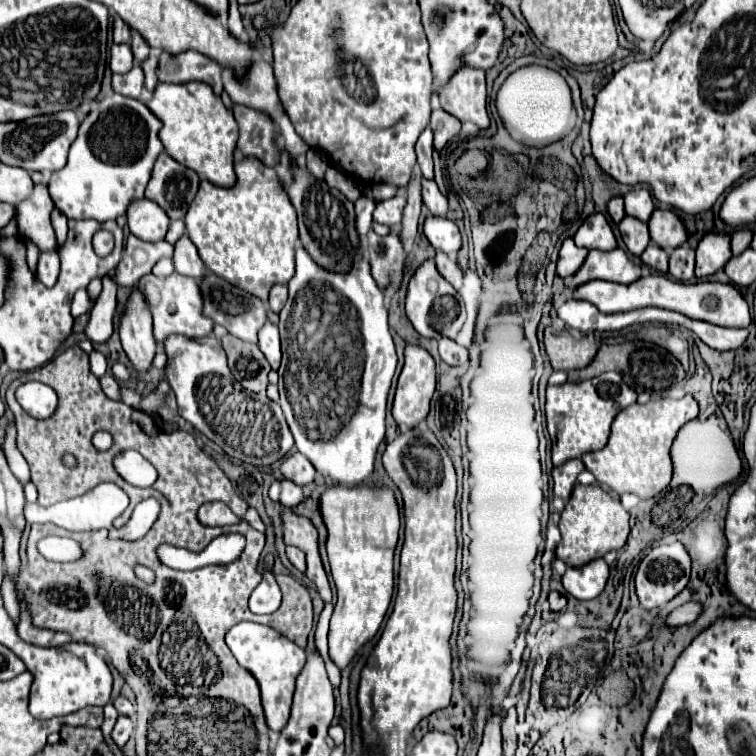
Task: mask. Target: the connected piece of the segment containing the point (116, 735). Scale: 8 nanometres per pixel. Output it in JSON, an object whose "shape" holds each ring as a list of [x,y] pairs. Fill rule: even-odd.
{"shape":[[[118,716],[118,722],[116,722],[114,730],[112,730],[112,738],[114,738],[114,742],[116,742],[120,748],[124,748],[124,744],[128,742],[132,730],[134,730],[134,722],[132,722],[132,718],[130,718],[130,716]]]}

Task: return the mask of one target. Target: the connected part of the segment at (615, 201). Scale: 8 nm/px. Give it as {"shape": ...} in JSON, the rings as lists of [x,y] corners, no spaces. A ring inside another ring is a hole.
{"shape":[[[612,198],[608,202],[608,214],[614,224],[618,224],[624,218],[624,200],[622,198]]]}

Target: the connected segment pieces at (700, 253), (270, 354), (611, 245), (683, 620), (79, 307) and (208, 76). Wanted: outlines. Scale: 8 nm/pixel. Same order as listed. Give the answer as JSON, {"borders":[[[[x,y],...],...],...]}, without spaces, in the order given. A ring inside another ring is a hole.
{"borders":[[[[706,234],[696,248],[696,278],[716,274],[730,260],[730,236],[728,234]]],[[[266,322],[262,326],[262,330],[258,332],[258,346],[260,346],[262,354],[266,356],[268,364],[272,366],[272,370],[278,370],[282,352],[280,352],[280,336],[278,336],[278,330],[272,322]]],[[[602,214],[588,216],[578,228],[574,242],[576,246],[586,248],[586,250],[614,250],[616,248],[616,238],[612,234],[612,228],[606,216]]],[[[688,602],[688,604],[682,604],[680,608],[676,608],[676,610],[666,618],[666,622],[672,624],[672,626],[692,624],[702,612],[704,612],[704,606],[702,606],[702,604],[698,604],[698,602]]],[[[80,288],[80,290],[74,294],[74,300],[72,300],[72,316],[78,318],[78,316],[82,316],[82,314],[88,314],[92,308],[94,308],[94,302],[92,302],[88,290],[86,290],[86,288]]],[[[188,50],[178,56],[162,54],[160,56],[160,66],[158,66],[158,78],[160,82],[170,82],[170,84],[182,84],[182,82],[192,82],[200,80],[212,86],[212,90],[220,96],[222,92],[222,80],[220,80],[220,64],[210,60],[208,56]]]]}

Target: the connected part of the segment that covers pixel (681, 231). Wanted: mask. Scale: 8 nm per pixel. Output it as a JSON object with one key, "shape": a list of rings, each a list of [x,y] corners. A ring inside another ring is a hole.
{"shape":[[[654,210],[648,228],[650,240],[666,252],[672,252],[686,242],[686,228],[682,220],[670,210]]]}

